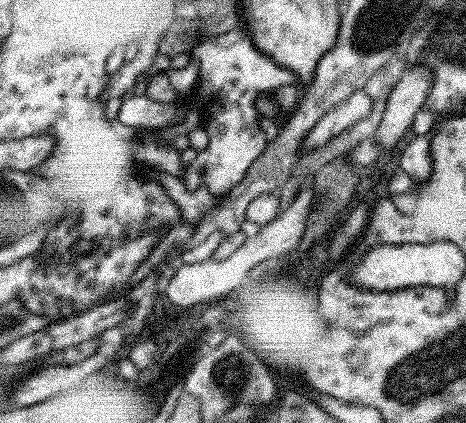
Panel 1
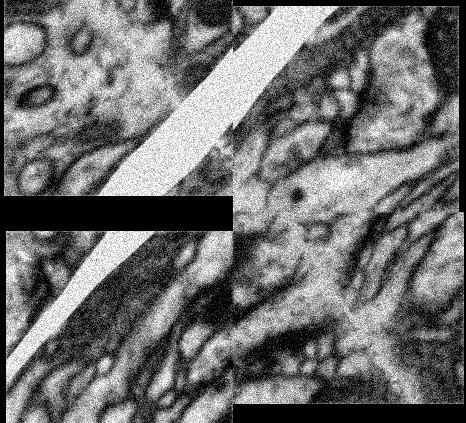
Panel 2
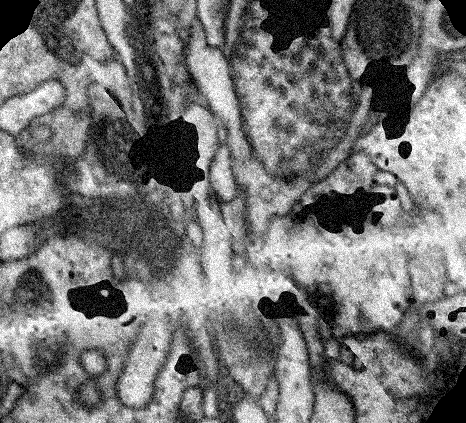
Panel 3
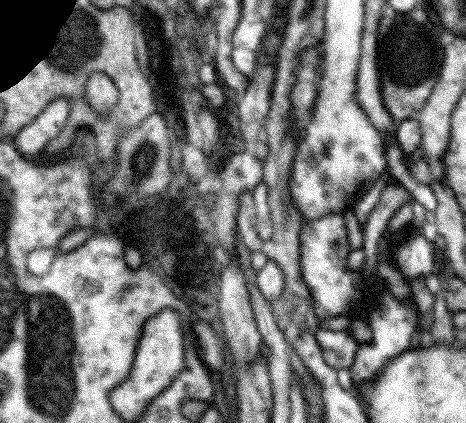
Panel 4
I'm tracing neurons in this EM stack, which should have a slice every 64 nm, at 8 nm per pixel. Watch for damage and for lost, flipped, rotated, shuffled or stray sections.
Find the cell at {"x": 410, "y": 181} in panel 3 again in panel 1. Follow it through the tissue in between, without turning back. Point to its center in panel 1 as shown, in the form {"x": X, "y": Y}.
{"x": 49, "y": 79}

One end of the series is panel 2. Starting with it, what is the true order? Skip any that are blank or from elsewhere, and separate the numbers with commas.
2, 4, 1, 3

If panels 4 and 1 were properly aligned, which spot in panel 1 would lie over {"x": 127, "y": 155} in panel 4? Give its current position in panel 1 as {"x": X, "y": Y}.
{"x": 225, "y": 389}

